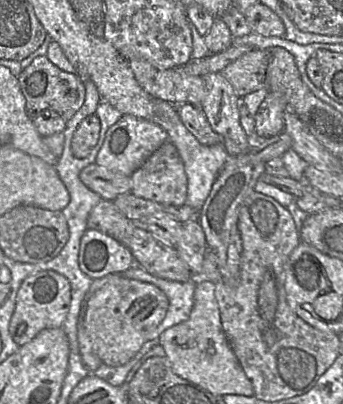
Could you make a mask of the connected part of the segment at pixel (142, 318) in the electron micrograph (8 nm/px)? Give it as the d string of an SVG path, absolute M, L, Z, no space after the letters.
M120 274L106 276L107 284L93 295L87 295L82 301L78 317L81 330L85 331L93 342L94 350L103 365L120 366L131 360L147 342L147 336L157 328L166 316L169 300L157 286L139 280L128 279Z

